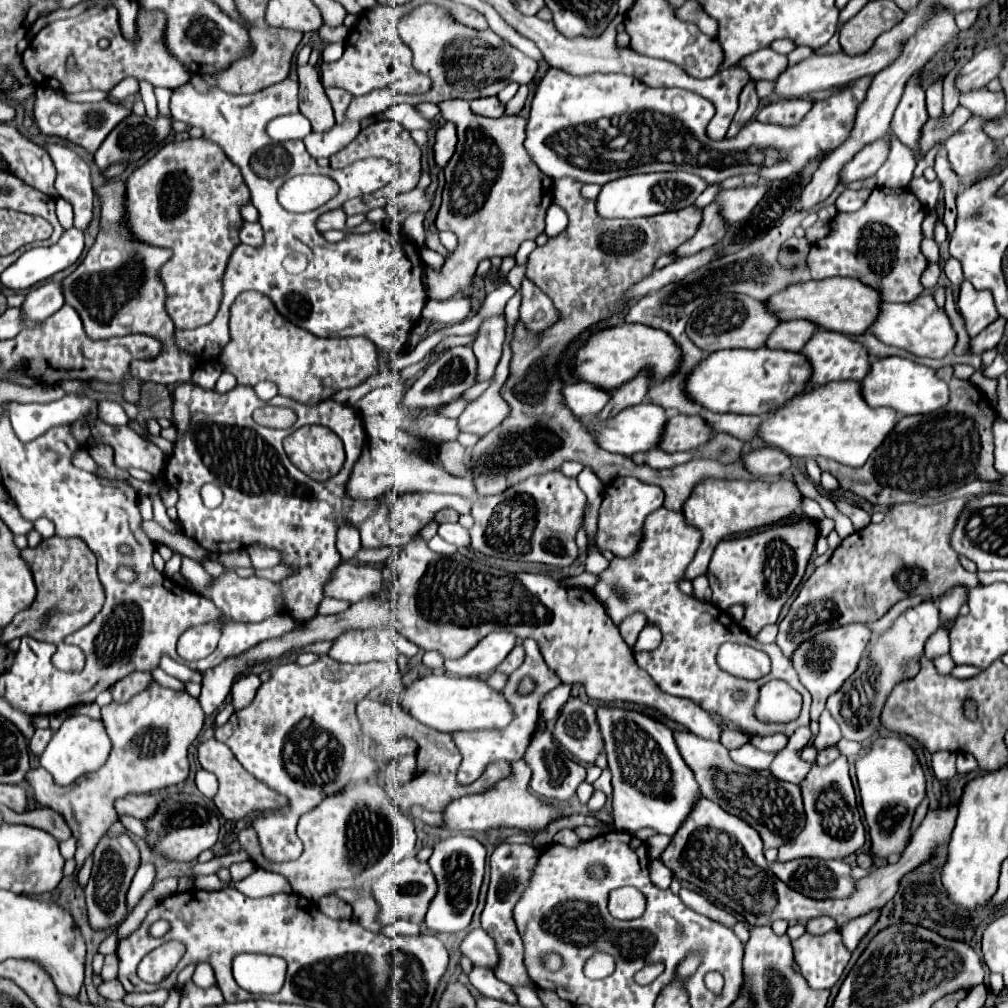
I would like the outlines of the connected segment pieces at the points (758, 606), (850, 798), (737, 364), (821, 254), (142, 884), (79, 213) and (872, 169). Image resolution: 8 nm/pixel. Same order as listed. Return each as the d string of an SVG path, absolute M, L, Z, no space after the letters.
M801 516L795 522L779 522L745 538L721 540L707 570L713 604L723 610L741 604L745 608L741 628L749 636L755 636L767 624L775 624L783 604L803 580L805 568L815 550L817 534L819 524Z
M839 756L827 766L821 766L817 762L811 764L811 770L807 772L805 780L799 784L805 814L807 814L807 826L803 832L783 844L777 854L777 862L789 862L795 858L821 858L821 860L843 860L851 854L855 854L865 844L865 828L861 824L861 816L857 810L857 800L853 792L853 784L849 778L849 764L845 756Z
M719 350L703 358L687 376L687 396L711 412L763 416L801 394L811 378L811 366L799 352L787 350Z
M873 188L865 206L857 212L839 212L829 222L829 234L817 240L809 252L809 270L813 280L833 276L855 278L881 294L885 302L911 302L921 292L919 282L927 268L927 258L921 254L921 222L925 206L907 188Z
M141 864L127 890L126 901L131 909L137 906L145 892L151 888L153 878L155 878L155 868L151 864Z
M47 144L45 146L53 166L57 171L54 184L58 196L73 206L73 226L85 230L93 216L93 186L91 186L91 170L87 162L67 146Z
M885 134L883 138L867 144L861 152L857 152L853 160L841 170L841 182L849 184L853 180L865 180L873 176L889 154L889 138L891 134Z

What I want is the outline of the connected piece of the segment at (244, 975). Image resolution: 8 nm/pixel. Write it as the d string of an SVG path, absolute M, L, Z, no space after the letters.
M239 954L233 960L233 976L241 988L253 994L275 994L285 982L287 964L265 954Z

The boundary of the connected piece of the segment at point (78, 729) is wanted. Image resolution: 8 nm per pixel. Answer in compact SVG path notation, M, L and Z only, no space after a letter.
M77 714L77 716L69 716L61 724L61 728L53 734L51 742L47 744L47 748L39 760L41 760L41 766L47 772L51 772L55 782L65 786L65 784L71 784L73 780L77 780L79 776L87 774L87 772L95 772L99 766L103 766L109 752L111 752L111 740L105 732L103 720Z

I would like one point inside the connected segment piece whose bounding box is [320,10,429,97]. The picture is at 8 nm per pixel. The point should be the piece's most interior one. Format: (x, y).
(367, 63)

